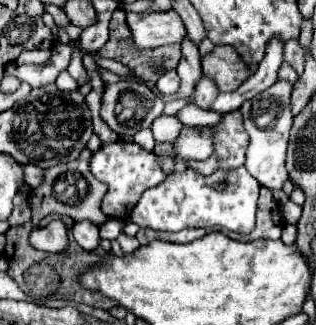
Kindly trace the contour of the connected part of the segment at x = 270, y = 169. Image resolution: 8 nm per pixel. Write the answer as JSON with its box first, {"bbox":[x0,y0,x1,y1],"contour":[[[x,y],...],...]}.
{"bbox":[239,80,293,188],"contour":[[[279,80],[265,92],[261,92],[259,96],[243,102],[243,106],[239,108],[241,116],[245,120],[245,130],[251,136],[245,168],[253,178],[259,180],[261,186],[267,186],[267,188],[281,188],[283,182],[289,178],[287,170],[285,170],[285,158],[287,158],[289,130],[293,124],[291,92],[293,92],[293,84],[287,80]]]}

